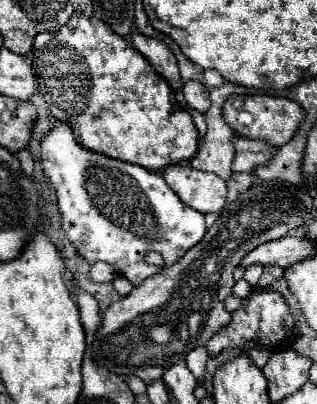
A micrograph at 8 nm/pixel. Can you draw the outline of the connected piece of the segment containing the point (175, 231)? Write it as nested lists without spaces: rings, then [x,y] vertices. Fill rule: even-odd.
[[[55,119],[39,147],[43,175],[57,193],[61,227],[89,265],[105,261],[137,287],[145,279],[177,263],[207,233],[203,215],[185,207],[161,173],[85,149],[75,139],[69,123]],[[147,251],[161,253],[165,265],[145,263],[143,255]]]

